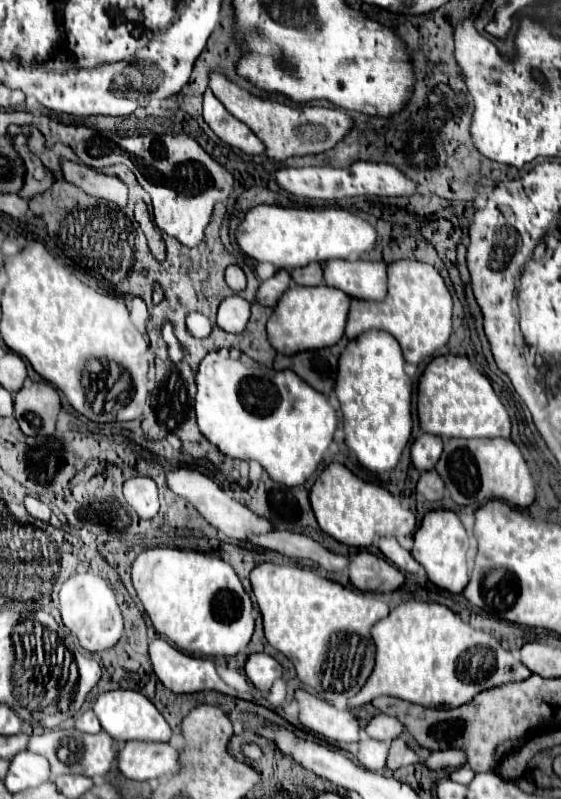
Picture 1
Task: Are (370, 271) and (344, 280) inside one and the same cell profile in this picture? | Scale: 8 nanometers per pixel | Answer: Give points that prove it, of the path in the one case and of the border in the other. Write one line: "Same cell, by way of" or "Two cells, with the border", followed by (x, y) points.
Same cell, by way of (343, 278)

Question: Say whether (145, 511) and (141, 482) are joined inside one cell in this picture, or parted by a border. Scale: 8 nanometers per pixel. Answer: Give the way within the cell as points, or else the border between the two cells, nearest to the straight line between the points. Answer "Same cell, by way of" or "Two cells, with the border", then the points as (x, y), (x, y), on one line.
Same cell, by way of (140, 497)

